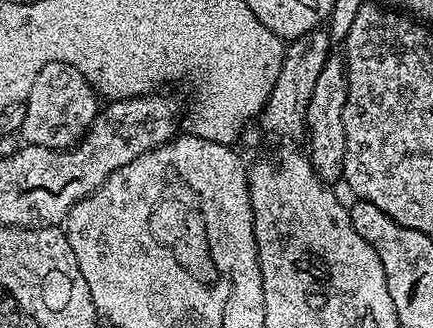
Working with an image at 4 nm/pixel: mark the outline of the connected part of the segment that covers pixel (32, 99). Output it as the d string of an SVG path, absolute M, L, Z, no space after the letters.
M51 62L39 70L31 82L31 94L26 98L27 115L19 133L25 144L48 148L71 148L78 144L99 111L97 91L67 62Z

